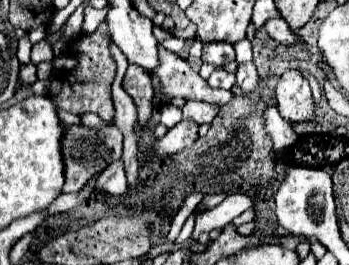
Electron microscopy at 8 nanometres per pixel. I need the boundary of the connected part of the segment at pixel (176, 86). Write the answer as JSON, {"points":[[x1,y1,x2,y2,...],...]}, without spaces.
{"points":[[158,44,158,58,160,58,160,64,152,72,152,78,158,82,158,88,164,96,202,100,216,106,226,106,230,102,228,90,212,90,208,82,202,80,200,74,194,72,182,56]]}

